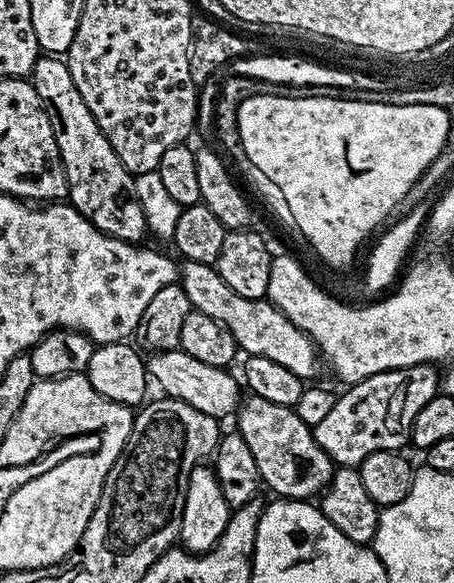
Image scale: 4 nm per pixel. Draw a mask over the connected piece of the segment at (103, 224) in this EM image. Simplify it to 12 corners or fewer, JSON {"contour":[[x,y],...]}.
{"contour":[[65,59],[32,83],[64,162],[69,203],[96,230],[138,244],[135,177],[84,106]]}

